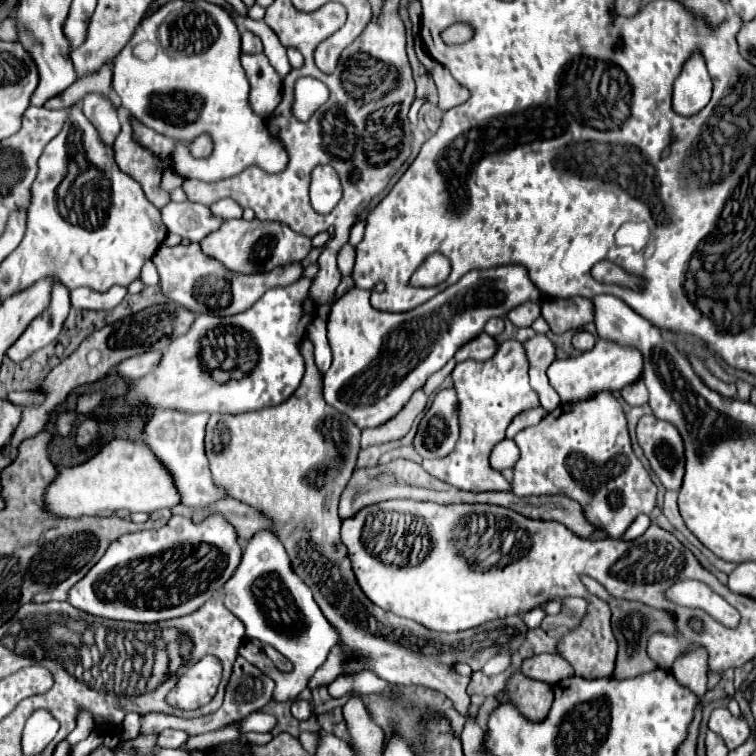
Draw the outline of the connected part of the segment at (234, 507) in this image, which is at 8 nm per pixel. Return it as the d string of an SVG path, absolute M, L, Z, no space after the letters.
M221 499L215 505L209 507L211 513L221 513L227 517L227 521L237 529L237 535L241 541L247 541L253 533L261 529L271 529L273 519L263 515L261 511L253 511L247 503L241 503L237 499Z

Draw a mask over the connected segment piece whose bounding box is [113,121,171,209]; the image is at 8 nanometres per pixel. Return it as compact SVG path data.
M125 121L121 123L121 133L115 139L113 151L115 151L115 161L119 165L119 169L127 175L131 175L145 191L145 195L149 197L149 201L153 205L157 205L159 209L165 207L165 203L169 203L169 193L161 191L161 169L159 169L159 157L145 149L143 145L139 145L133 139L133 129L131 123Z

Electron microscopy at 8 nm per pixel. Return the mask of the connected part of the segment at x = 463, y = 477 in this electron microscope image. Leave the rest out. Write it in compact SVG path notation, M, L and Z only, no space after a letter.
M501 343L497 355L489 361L463 361L451 373L459 397L461 437L457 447L443 459L423 461L423 469L435 479L459 487L463 491L509 491L509 481L501 471L493 469L489 455L493 447L505 437L511 419L523 409L535 405L535 389L529 385L529 359L523 343Z

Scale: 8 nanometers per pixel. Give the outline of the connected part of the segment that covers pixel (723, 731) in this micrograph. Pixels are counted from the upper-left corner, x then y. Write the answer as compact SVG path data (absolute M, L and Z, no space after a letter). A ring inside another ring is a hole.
M719 707L711 713L709 729L725 741L727 749L737 749L751 733L751 729L747 725L747 719L743 715L733 717L727 707Z

